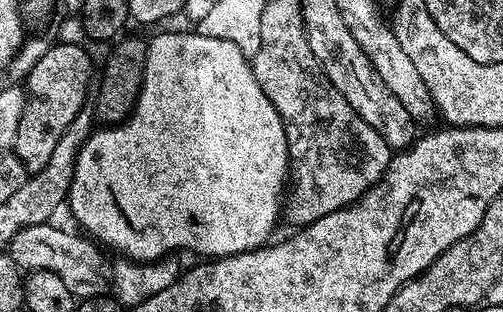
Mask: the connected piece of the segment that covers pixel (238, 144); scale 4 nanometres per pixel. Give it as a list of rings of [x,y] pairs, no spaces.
[[[195,31],[162,33],[159,37],[149,38],[142,88],[138,91],[138,99],[130,116],[125,121],[98,128],[102,129],[94,129],[78,149],[68,207],[70,205],[71,215],[78,220],[77,228],[107,250],[115,249],[116,252],[131,257],[129,260],[134,263],[154,263],[170,255],[173,249],[191,249],[192,252],[199,253],[199,258],[213,259],[231,257],[233,253],[247,253],[249,249],[261,249],[271,240],[270,232],[273,231],[274,224],[278,221],[278,212],[282,209],[282,188],[286,185],[286,172],[289,174],[292,169],[291,144],[286,139],[284,123],[276,107],[272,107],[260,83],[256,83],[251,62],[236,44],[224,39],[208,38]]]

